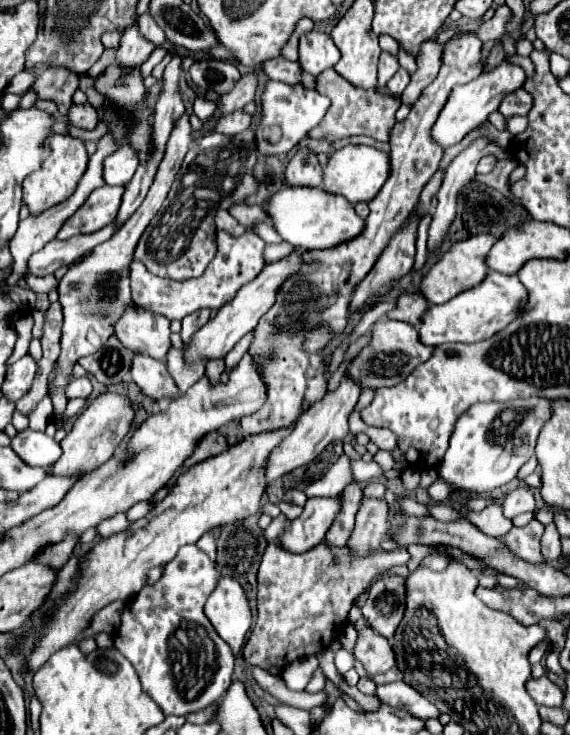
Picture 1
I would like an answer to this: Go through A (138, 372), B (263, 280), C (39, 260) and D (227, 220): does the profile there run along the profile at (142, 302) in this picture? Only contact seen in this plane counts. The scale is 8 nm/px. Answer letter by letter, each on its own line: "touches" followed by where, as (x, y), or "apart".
A: apart
B: touches (241, 287)
C: apart
D: touches (231, 233)

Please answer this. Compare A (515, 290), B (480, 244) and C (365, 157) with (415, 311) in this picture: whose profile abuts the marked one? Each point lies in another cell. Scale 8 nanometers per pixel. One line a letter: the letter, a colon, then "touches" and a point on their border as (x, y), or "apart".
A: touches (421, 316)
B: touches (424, 297)
C: apart

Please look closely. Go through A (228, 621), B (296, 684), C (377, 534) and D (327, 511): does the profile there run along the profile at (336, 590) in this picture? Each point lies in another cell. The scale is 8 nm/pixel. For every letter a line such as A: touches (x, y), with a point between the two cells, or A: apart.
A: touches (249, 631)
B: touches (298, 659)
C: touches (358, 552)
D: touches (298, 552)

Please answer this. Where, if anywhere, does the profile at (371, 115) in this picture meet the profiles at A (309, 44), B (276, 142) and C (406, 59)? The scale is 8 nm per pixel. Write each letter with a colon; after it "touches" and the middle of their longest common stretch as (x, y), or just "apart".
A: touches (324, 70)
B: touches (325, 113)
C: apart

